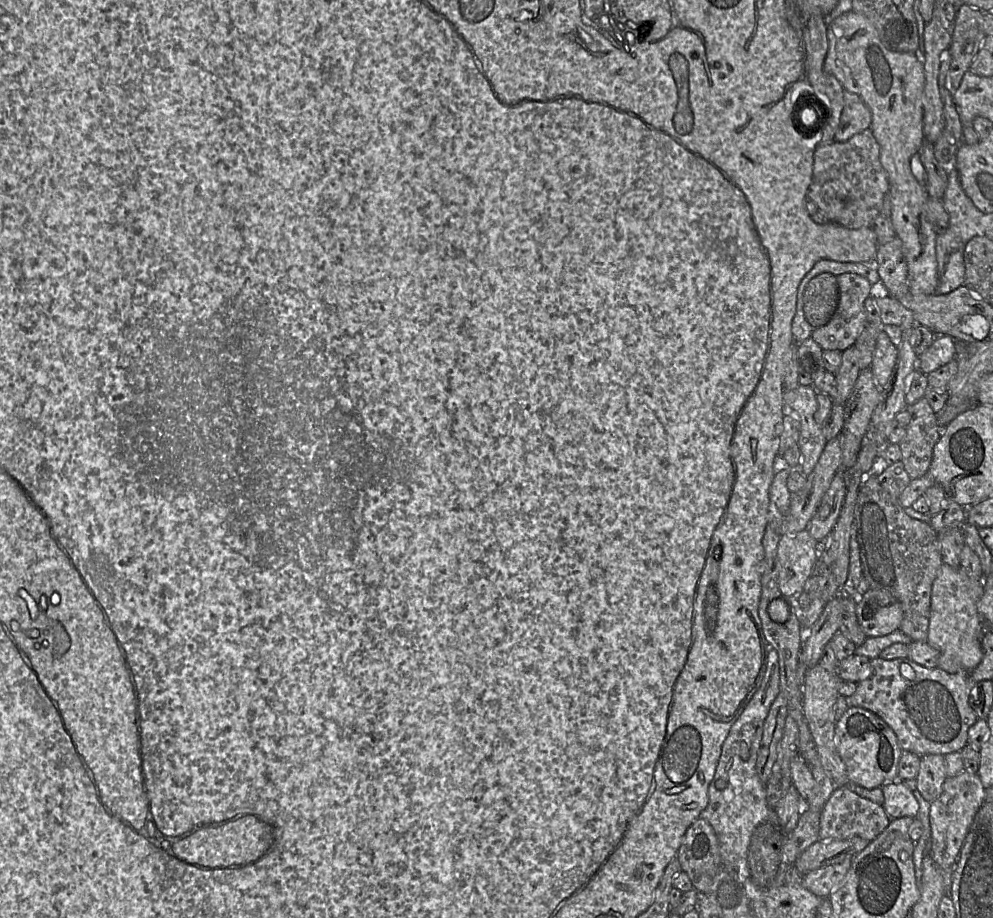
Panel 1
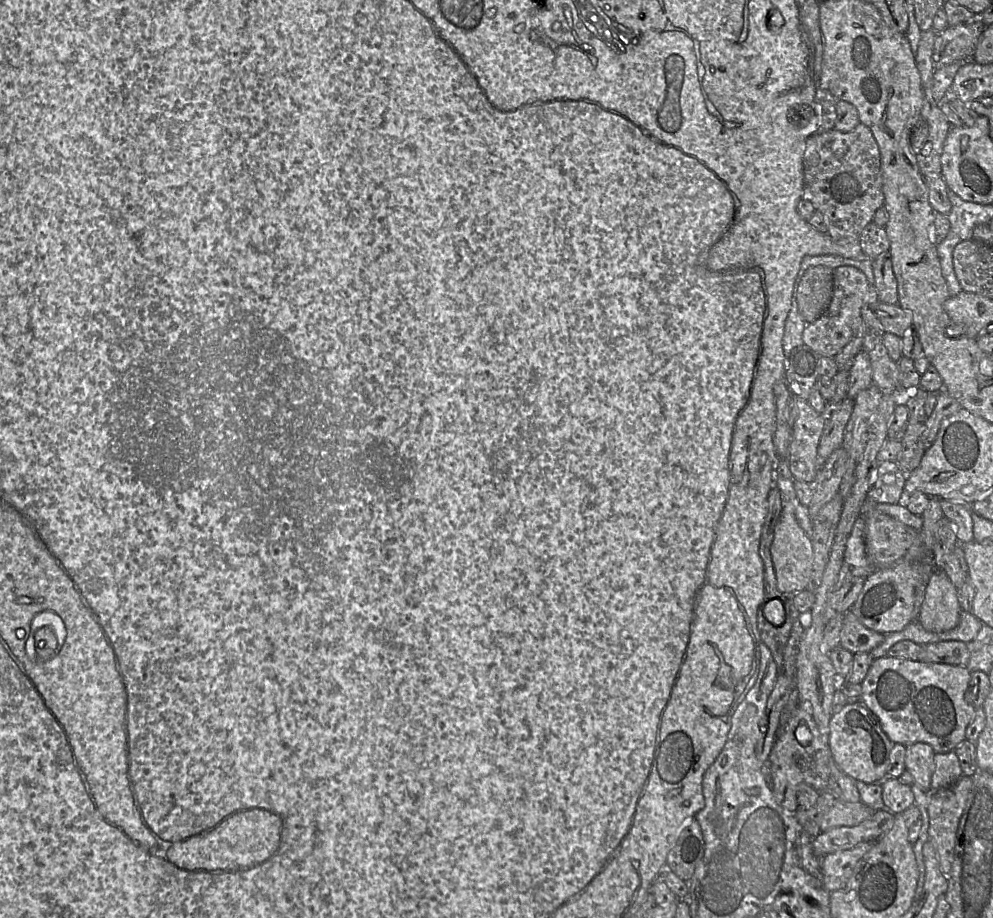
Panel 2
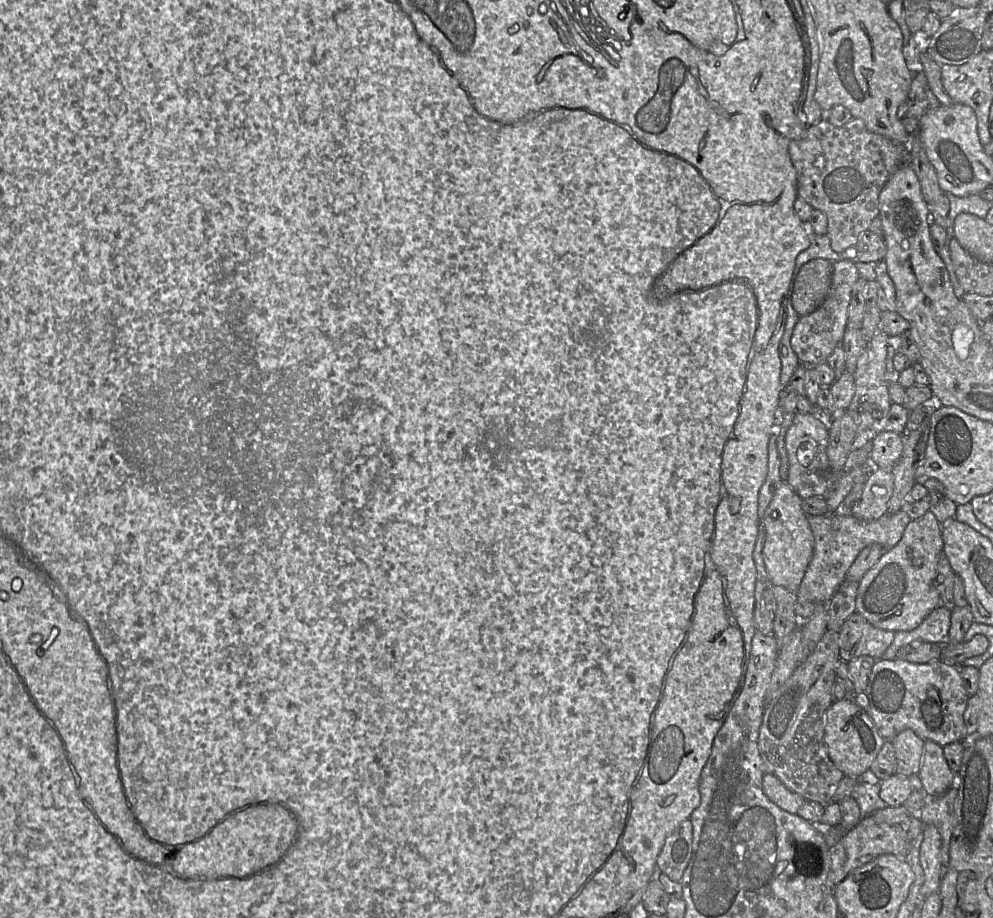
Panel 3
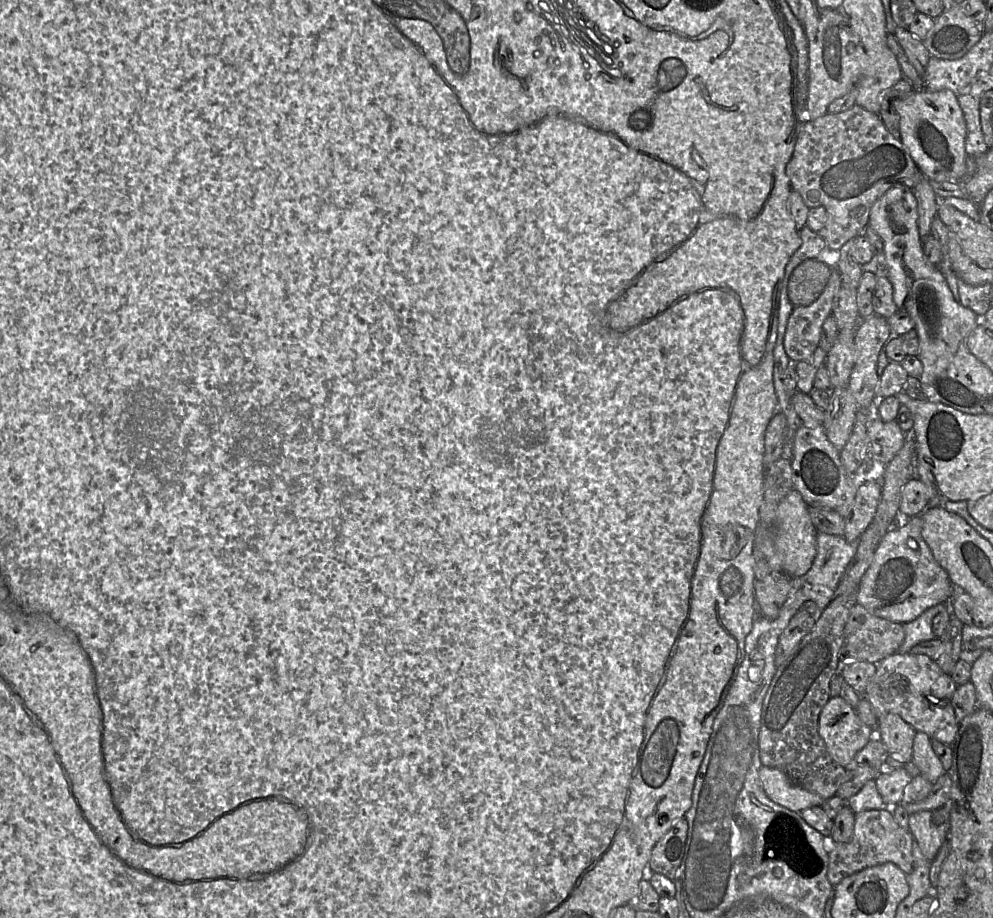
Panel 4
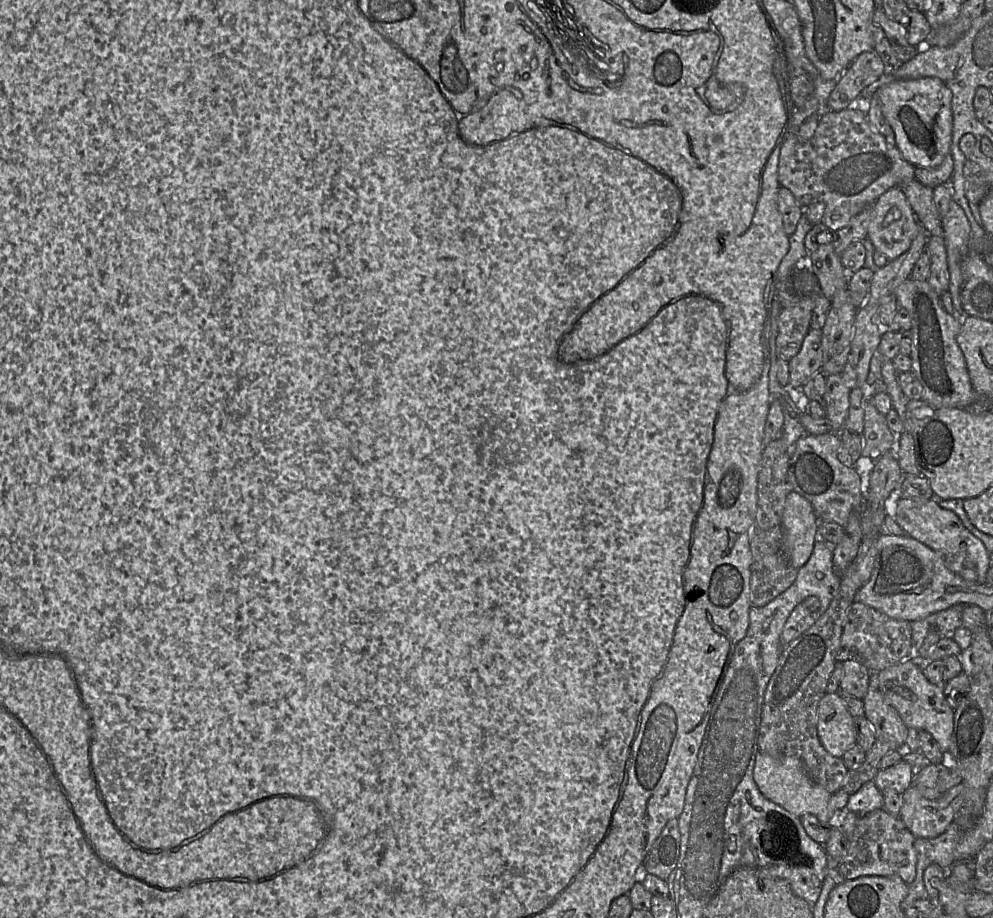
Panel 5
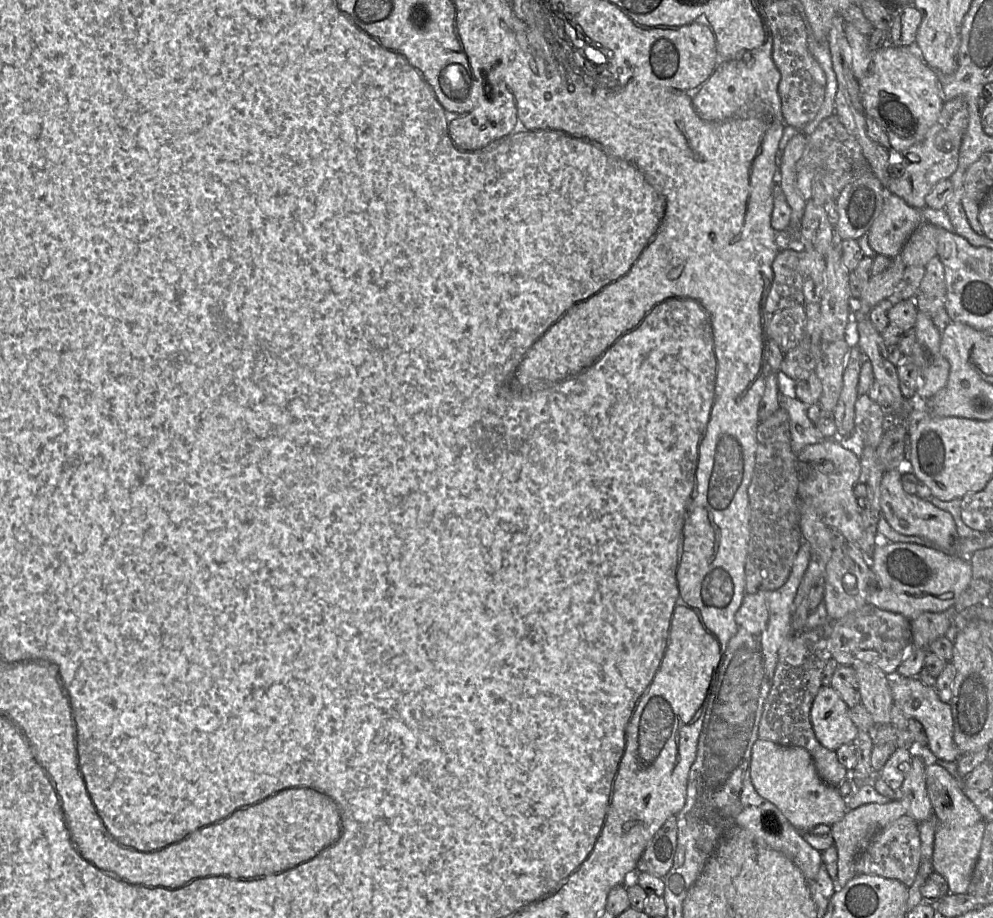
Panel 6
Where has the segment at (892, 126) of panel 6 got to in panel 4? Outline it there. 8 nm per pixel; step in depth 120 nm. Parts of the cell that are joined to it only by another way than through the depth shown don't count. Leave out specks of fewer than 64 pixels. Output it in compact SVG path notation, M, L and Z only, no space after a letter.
M914 90L904 97L893 99L891 101L891 106L899 115L899 139L907 148L911 158L926 178L938 182L958 182L968 178L966 165L968 156L965 147L967 126L963 111L955 94L951 90Z

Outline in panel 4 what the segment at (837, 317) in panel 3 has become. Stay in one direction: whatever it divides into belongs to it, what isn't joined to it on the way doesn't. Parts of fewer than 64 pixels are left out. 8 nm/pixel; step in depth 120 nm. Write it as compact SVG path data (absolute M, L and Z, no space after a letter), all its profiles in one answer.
M836 268L821 295L809 306L794 307L784 336L784 349L793 362L809 359L820 345L824 321L832 315L833 303L842 286Z

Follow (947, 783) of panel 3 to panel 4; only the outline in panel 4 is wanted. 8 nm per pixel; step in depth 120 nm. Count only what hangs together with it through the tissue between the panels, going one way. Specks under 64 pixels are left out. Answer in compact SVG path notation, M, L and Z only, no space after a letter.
M917 731L915 734L913 762L919 768L921 775L932 783L947 772L932 748L931 738L924 732Z

